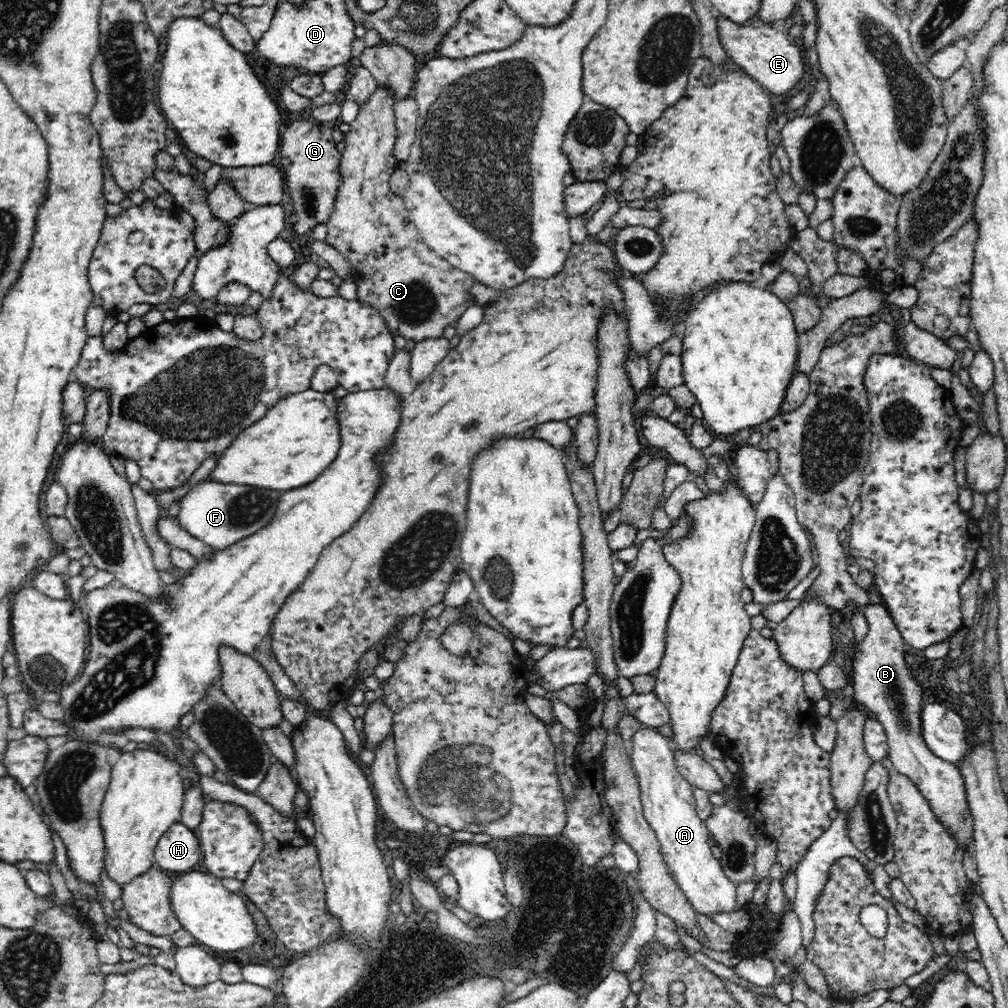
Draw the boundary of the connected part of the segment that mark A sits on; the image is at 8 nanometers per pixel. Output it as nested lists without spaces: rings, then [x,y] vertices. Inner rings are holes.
[[[641,726],[628,745],[631,763],[638,779],[640,800],[642,801],[642,815],[646,817],[650,827],[654,829],[658,843],[660,843],[660,851],[662,851],[664,861],[666,861],[669,872],[678,884],[680,891],[687,897],[688,903],[693,907],[695,913],[700,915],[738,911],[736,902],[737,886],[726,877],[719,860],[712,853],[708,827],[705,825],[705,821],[697,815],[693,795],[694,786],[684,780],[684,777],[678,771],[676,759],[674,759],[674,753],[672,752],[672,741],[658,733],[655,728]]]

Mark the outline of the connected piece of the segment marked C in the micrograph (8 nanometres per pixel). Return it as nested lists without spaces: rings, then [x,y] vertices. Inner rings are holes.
[[[377,86],[374,94],[359,106],[356,120],[346,127],[345,149],[341,152],[339,162],[341,184],[336,193],[334,208],[326,222],[327,237],[324,241],[352,263],[357,299],[381,313],[390,334],[420,342],[426,338],[440,338],[444,334],[444,328],[457,324],[468,306],[474,304],[470,290],[475,278],[454,268],[424,242],[420,231],[410,221],[403,197],[391,192],[389,180],[400,163],[393,155],[396,136],[395,104],[391,90]]]

